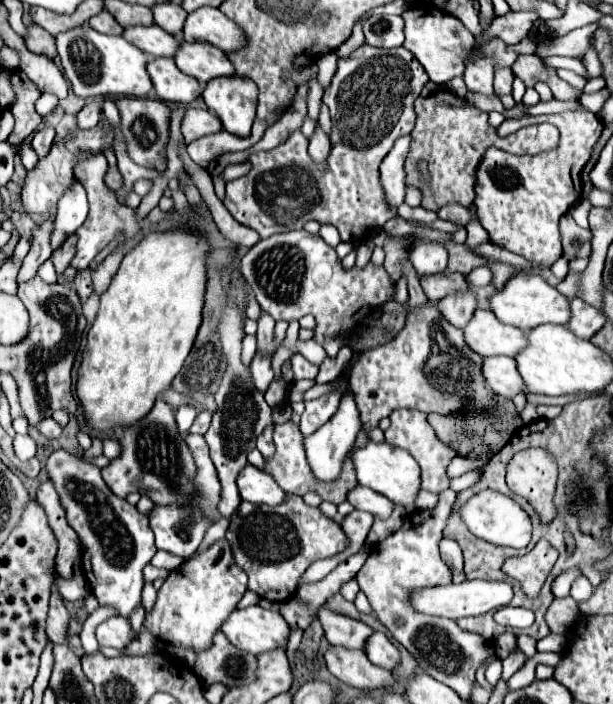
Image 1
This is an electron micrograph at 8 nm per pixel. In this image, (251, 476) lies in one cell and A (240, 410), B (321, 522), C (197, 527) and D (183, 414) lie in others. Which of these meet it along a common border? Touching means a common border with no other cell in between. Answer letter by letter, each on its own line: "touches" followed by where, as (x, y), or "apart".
A: touches (236, 482)
B: touches (265, 504)
C: apart
D: apart

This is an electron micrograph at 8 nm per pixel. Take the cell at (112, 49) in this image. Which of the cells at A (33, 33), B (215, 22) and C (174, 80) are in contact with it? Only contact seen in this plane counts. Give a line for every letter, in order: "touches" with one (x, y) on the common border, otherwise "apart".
A: touches (56, 46)
B: apart
C: touches (149, 76)

